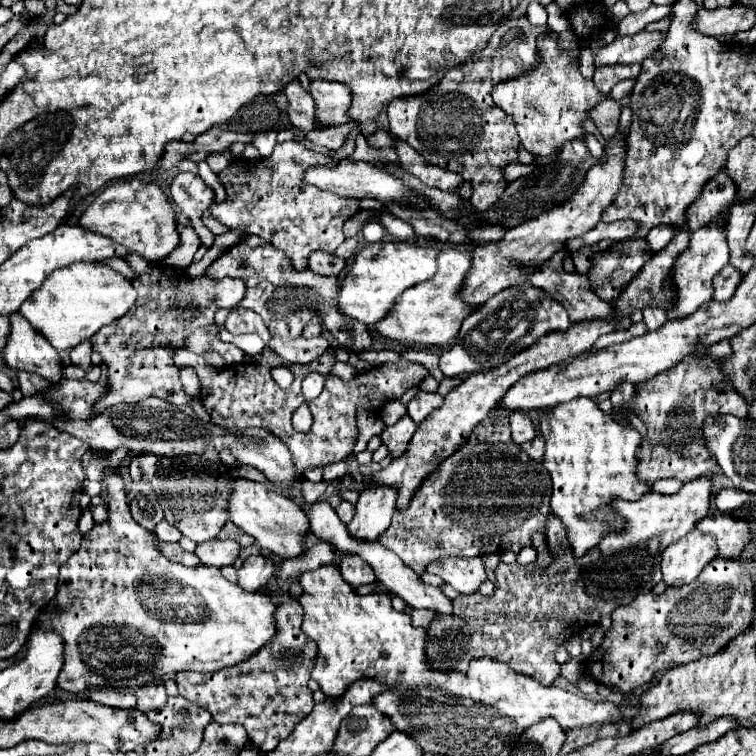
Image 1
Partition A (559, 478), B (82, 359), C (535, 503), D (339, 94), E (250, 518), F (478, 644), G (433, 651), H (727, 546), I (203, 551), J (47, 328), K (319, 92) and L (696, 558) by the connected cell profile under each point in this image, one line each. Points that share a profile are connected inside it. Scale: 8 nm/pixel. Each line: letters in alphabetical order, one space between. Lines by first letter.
A
B
C
D K
E
F G
H
I
J
L

